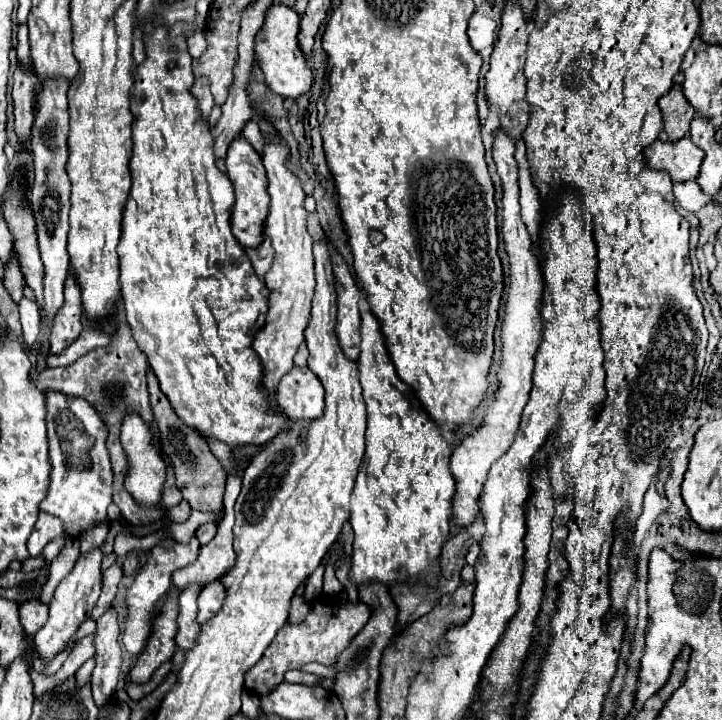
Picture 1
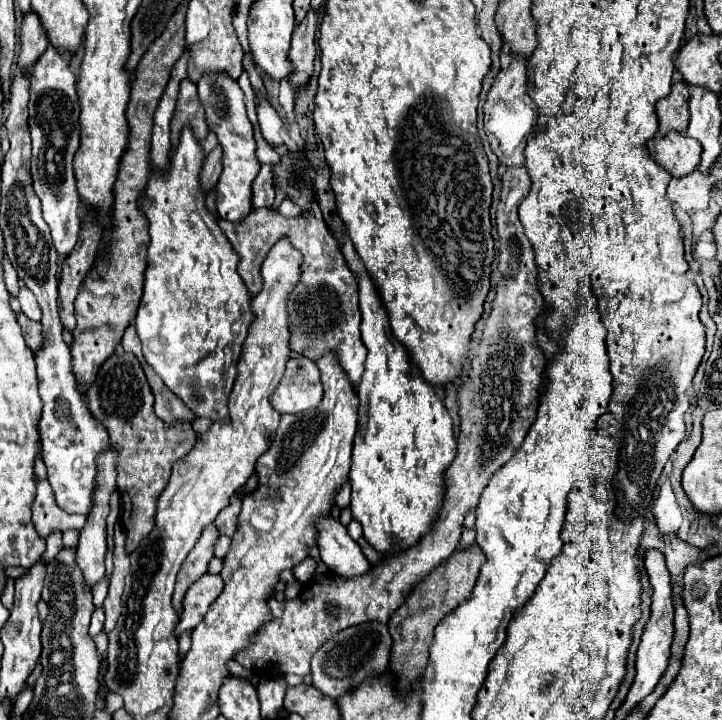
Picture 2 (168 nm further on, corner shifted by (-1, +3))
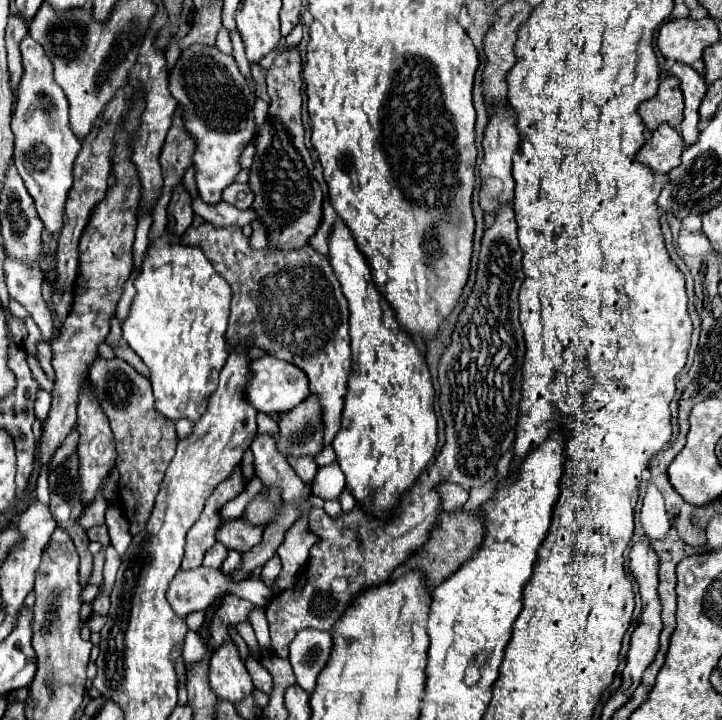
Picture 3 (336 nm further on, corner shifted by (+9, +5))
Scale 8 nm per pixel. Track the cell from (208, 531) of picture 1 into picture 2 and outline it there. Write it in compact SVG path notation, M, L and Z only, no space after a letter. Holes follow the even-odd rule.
M233 495L231 497L231 505L227 505L219 515L217 515L217 527L221 535L233 537L233 533L237 531L237 515L241 511L241 495Z

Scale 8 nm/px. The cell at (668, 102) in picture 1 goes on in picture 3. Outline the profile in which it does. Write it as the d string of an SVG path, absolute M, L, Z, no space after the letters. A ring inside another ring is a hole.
M677 77L663 79L657 95L639 105L639 115L649 131L661 123L677 127L683 121L683 95Z

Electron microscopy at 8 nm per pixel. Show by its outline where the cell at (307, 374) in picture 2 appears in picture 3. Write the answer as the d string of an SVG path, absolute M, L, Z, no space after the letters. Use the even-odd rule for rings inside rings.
M267 355L267 357L261 357L261 359L255 359L251 363L251 371L253 371L253 379L249 381L247 385L247 399L249 403L261 411L261 413L283 413L283 411L289 411L297 405L301 405L307 397L309 397L309 381L305 377L305 373L289 363L289 361L281 361L273 355Z

